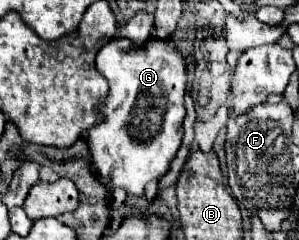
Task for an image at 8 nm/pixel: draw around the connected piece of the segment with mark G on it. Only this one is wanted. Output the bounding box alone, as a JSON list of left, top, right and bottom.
[89,38,187,196]

